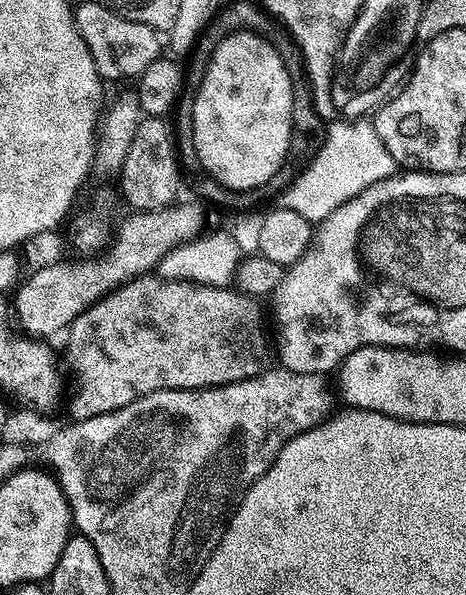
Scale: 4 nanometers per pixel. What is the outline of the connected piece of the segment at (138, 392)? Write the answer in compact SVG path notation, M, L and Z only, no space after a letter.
M146 273L137 276L116 287L108 295L91 304L86 311L79 316L74 323L67 328L69 335L69 348L65 351L65 359L69 362L69 371L73 374L73 392L69 395L69 419L80 421L99 417L105 413L111 413L117 409L123 409L125 405L131 405L139 397L156 391L197 391L200 387L222 387L235 381L250 379L256 375L262 375L270 370L269 358L274 358L275 351L269 348L269 331L265 328L265 315L256 298L245 292L228 287L209 287L207 284L193 283L187 280L163 279L157 273Z

